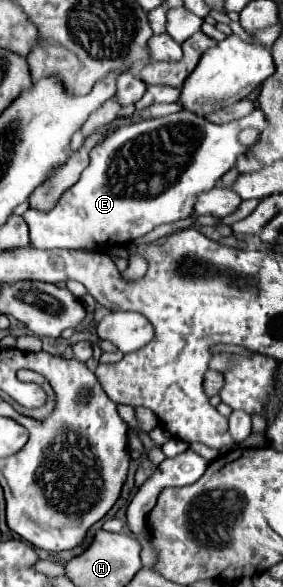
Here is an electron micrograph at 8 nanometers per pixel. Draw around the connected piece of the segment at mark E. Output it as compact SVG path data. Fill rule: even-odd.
M254 109L250 115L224 125L210 123L208 119L190 111L180 111L166 117L144 119L118 127L112 135L108 135L100 145L90 151L90 165L82 171L80 181L72 185L50 211L30 207L22 215L30 227L32 245L36 249L106 251L106 245L126 245L134 239L144 237L158 225L190 217L196 195L212 189L218 179L236 165L236 157L248 149L242 145L240 133L248 127L262 131L264 125L264 113L260 109Z

